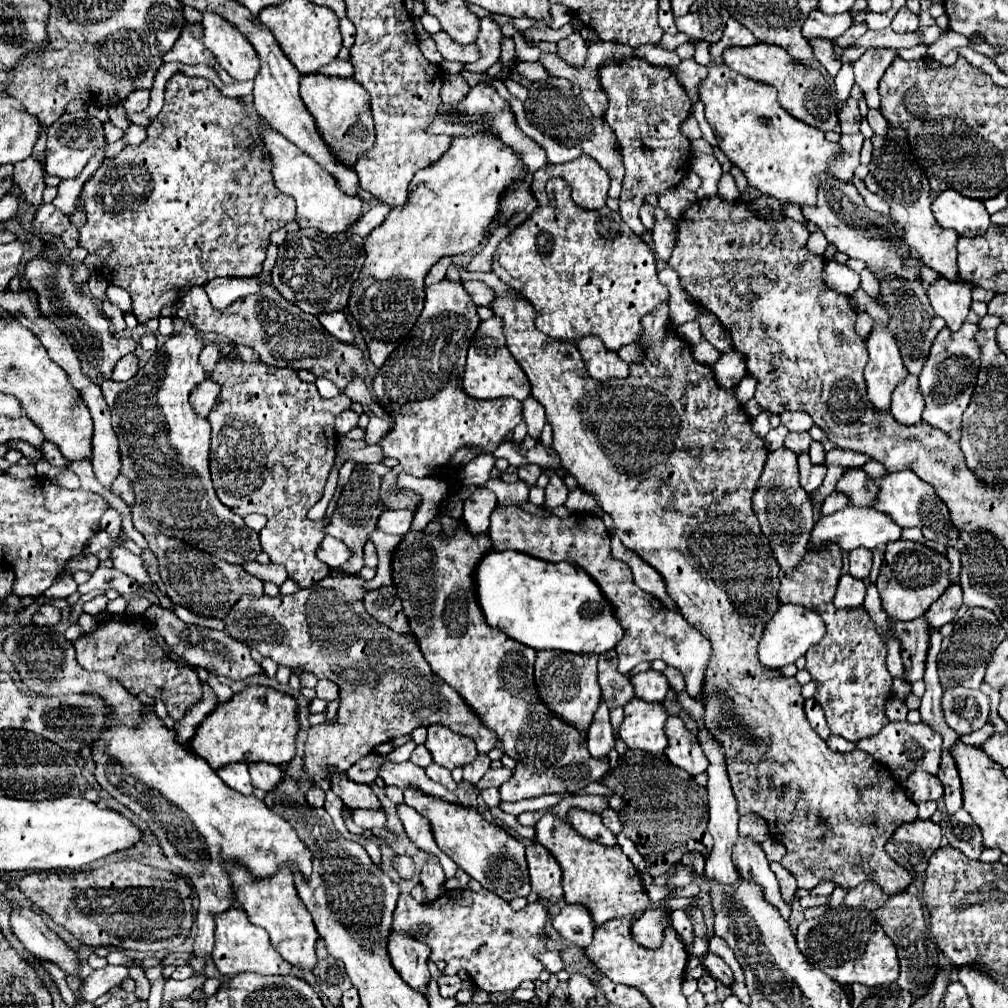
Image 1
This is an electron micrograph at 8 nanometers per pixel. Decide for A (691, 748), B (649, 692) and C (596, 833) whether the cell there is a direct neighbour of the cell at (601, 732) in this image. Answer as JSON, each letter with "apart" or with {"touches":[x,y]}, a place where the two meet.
{"A":"apart","B":"apart","C":"apart"}

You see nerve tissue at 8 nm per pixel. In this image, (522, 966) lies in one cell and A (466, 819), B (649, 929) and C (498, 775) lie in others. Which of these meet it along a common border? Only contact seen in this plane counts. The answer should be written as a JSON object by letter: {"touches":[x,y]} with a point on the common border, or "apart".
{"A":{"touches":[496,894]},"B":"apart","C":"apart"}

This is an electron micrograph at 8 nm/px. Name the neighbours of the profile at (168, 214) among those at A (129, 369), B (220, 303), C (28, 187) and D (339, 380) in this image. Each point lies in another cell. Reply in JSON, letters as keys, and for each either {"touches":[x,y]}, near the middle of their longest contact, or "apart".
{"A":"apart","B":{"touches":[231,276]},"C":"apart","D":{"touches":[184,295]}}

